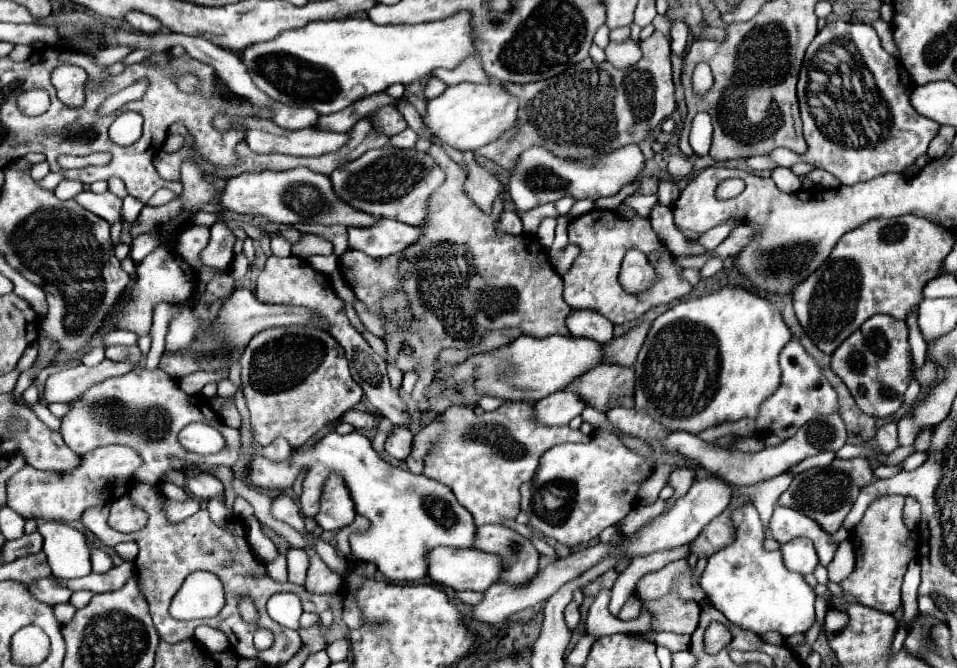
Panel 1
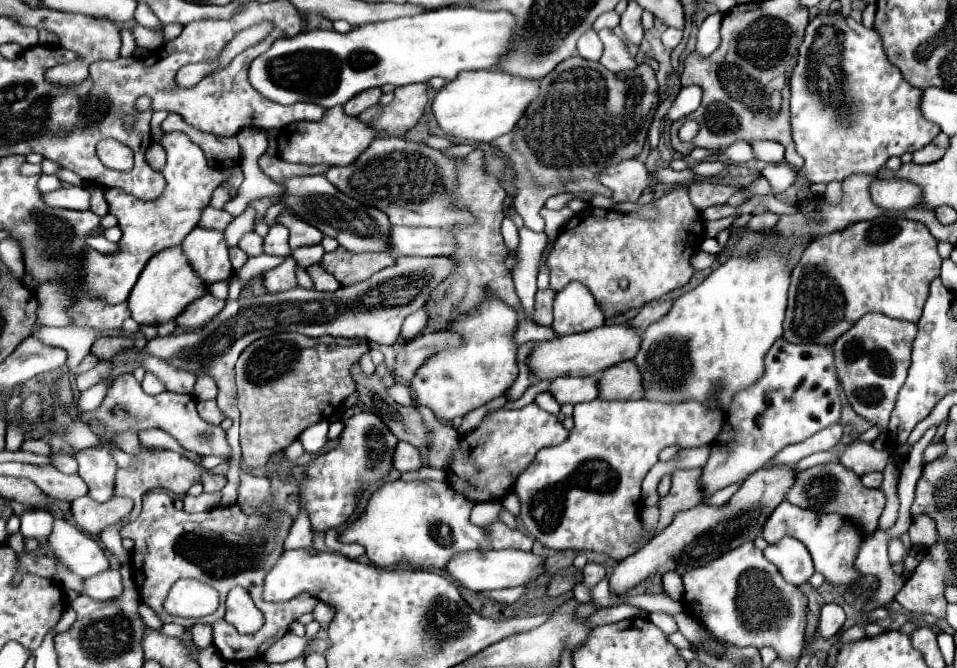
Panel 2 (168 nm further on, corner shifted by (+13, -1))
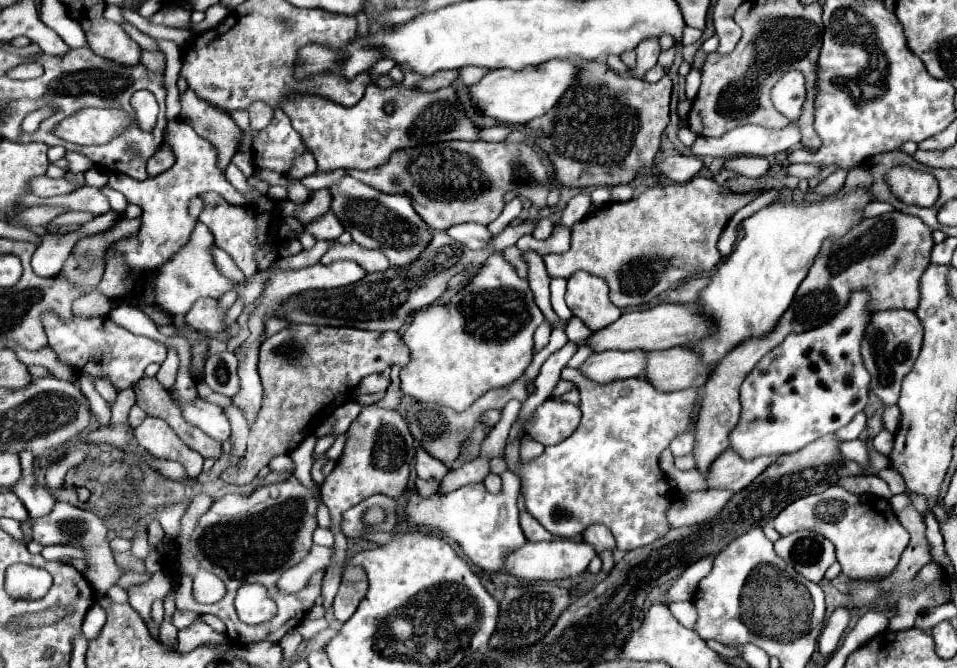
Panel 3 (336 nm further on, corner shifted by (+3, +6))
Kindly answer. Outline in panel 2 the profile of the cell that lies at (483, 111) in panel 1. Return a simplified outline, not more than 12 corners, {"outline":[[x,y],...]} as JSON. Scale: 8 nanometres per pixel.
{"outline":[[469,71],[433,101],[453,139],[509,133],[539,79]]}

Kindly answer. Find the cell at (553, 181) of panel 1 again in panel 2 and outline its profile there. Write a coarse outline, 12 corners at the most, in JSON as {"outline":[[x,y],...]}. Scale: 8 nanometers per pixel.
{"outline":[[639,159],[605,167],[601,183],[617,203],[637,201],[657,185]]}

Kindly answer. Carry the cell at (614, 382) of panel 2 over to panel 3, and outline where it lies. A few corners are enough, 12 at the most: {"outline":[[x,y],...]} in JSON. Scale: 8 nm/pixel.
{"outline":[[685,348],[647,354],[645,380],[659,392],[701,388],[711,366]]}

